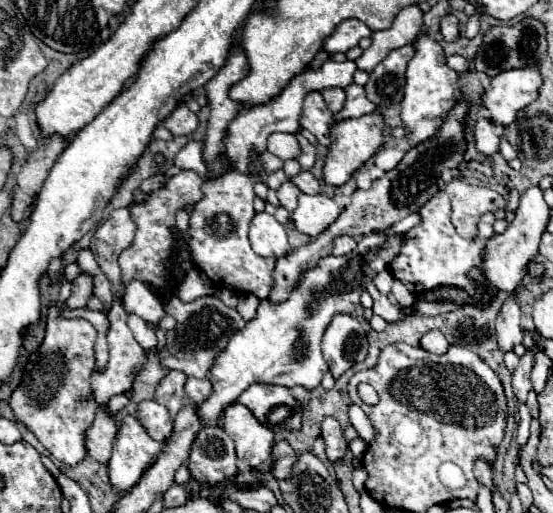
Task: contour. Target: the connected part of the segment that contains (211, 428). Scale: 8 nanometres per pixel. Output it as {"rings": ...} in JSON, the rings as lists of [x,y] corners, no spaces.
{"rings":[[[217,423],[203,425],[191,445],[189,471],[201,483],[217,483],[237,475],[237,455],[233,439]]]}

